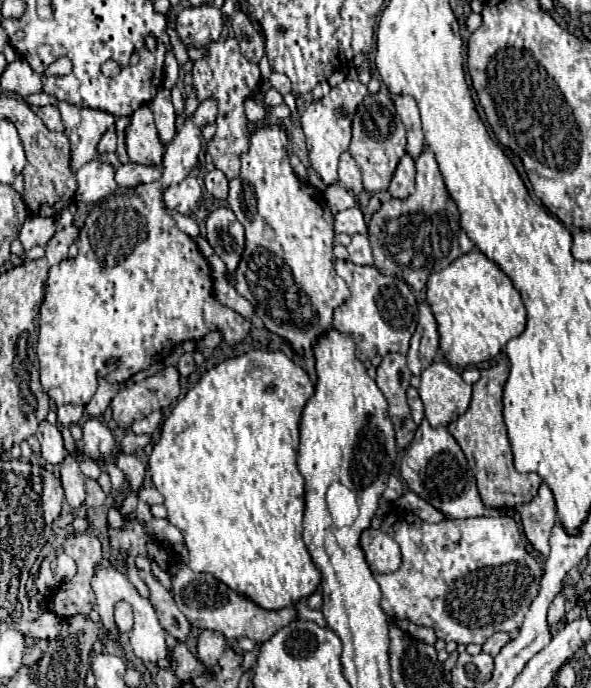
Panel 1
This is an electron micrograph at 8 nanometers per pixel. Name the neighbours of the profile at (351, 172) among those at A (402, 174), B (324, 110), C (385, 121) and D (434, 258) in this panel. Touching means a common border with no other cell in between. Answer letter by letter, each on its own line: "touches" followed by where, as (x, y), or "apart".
A: apart
B: touches (337, 165)
C: touches (358, 167)
D: apart

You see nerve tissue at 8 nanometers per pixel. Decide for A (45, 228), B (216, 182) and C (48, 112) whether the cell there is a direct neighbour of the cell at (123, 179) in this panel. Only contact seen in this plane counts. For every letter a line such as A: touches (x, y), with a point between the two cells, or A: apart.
A: apart
B: apart
C: apart

